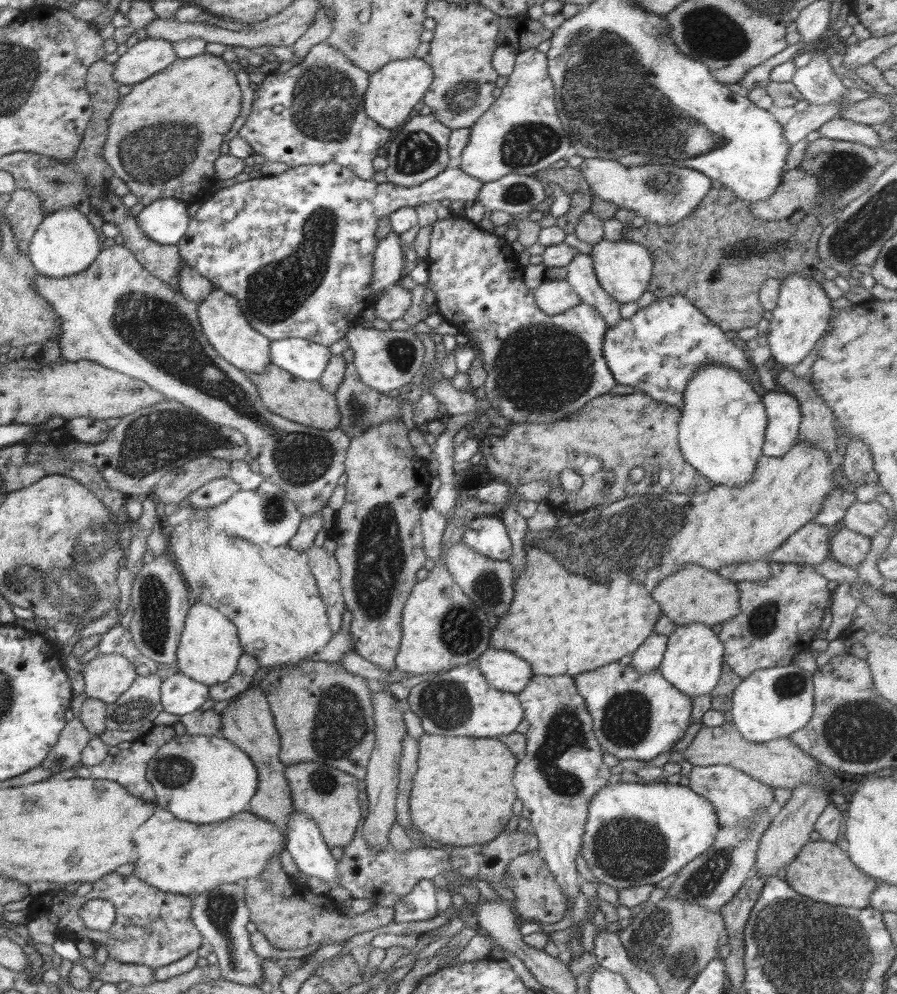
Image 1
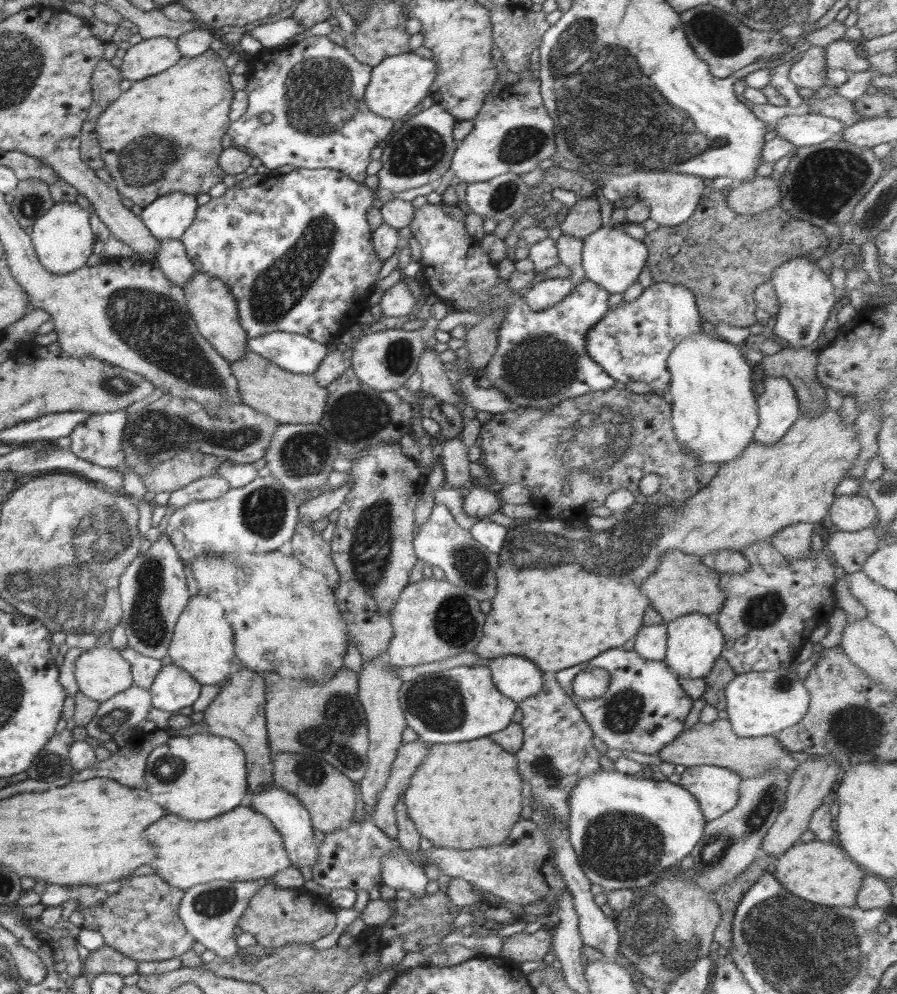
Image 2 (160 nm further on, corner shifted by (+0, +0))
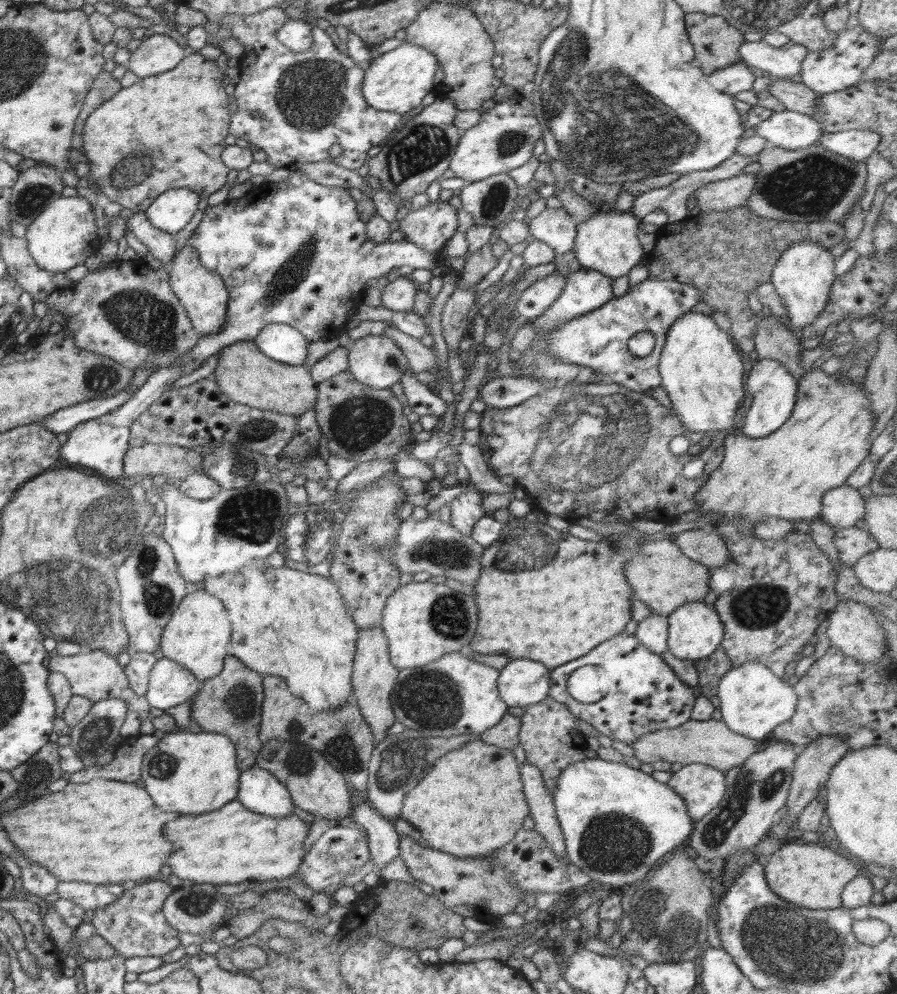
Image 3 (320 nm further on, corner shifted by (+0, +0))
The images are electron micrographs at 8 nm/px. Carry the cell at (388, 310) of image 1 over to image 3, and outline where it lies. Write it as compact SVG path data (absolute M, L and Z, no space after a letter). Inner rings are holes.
M407 272L398 273L398 278L389 282L381 291L381 306L392 311L410 312L413 310L417 291L418 285L408 278Z

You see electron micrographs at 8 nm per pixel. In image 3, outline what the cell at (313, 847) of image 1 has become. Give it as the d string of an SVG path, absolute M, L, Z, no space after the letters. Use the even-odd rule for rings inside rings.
M252 765L241 771L238 782L237 800L251 811L278 818L294 815L288 789L268 770Z

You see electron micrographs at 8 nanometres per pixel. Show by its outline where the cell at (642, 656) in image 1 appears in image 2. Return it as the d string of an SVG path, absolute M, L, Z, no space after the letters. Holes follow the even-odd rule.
M667 623L644 625L633 638L634 651L644 660L665 662L667 652Z

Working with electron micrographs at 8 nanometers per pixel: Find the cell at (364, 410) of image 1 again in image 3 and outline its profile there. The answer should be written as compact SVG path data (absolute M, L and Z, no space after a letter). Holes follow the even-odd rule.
M348 369L317 383L316 387L317 399L313 409L321 428L321 434L328 438L328 450L332 455L357 463L374 459L388 459L389 456L398 454L406 445L413 443L414 432L410 428L411 422L404 415L400 400L390 389L375 389L366 386L358 382Z

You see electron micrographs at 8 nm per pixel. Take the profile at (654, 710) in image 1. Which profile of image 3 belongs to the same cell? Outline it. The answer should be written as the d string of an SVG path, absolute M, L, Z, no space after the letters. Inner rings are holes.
M628 631L601 642L588 654L570 663L554 668L550 673L549 696L565 704L577 718L585 720L608 738L632 744L642 735L673 729L690 720L695 705L694 691L683 683L667 666L660 655L648 652L635 635ZM582 666L598 666L612 678L612 686L602 700L593 703L578 702L567 691L569 674Z

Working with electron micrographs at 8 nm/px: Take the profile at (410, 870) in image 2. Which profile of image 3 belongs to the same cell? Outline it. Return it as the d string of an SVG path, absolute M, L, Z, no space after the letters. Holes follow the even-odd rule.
M354 799L351 816L361 828L367 830L369 853L374 861L373 870L378 873L386 864L398 858L399 835L394 824L362 799Z

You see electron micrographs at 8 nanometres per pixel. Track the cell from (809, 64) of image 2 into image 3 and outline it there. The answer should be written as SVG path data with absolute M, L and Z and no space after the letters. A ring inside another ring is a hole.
M762 40L744 41L738 50L738 55L748 68L762 70L774 78L791 79L802 72L802 60L806 58L808 52L808 49L801 45L782 50L782 48L769 46Z

